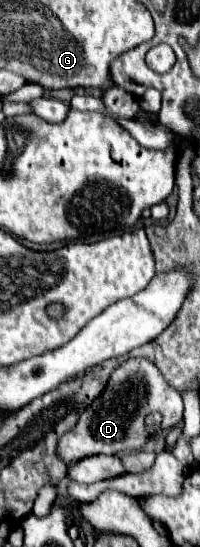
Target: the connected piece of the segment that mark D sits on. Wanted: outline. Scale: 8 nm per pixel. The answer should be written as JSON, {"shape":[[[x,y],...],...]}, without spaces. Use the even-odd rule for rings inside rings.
{"shape":[[[128,358],[110,374],[106,390],[80,414],[74,430],[60,438],[58,454],[64,464],[68,464],[90,454],[120,454],[142,450],[156,428],[164,430],[182,422],[182,410],[182,396],[166,386],[166,378],[162,378],[160,370],[152,366],[150,360]],[[156,412],[162,414],[162,422],[158,426],[148,426],[146,416]]]}

